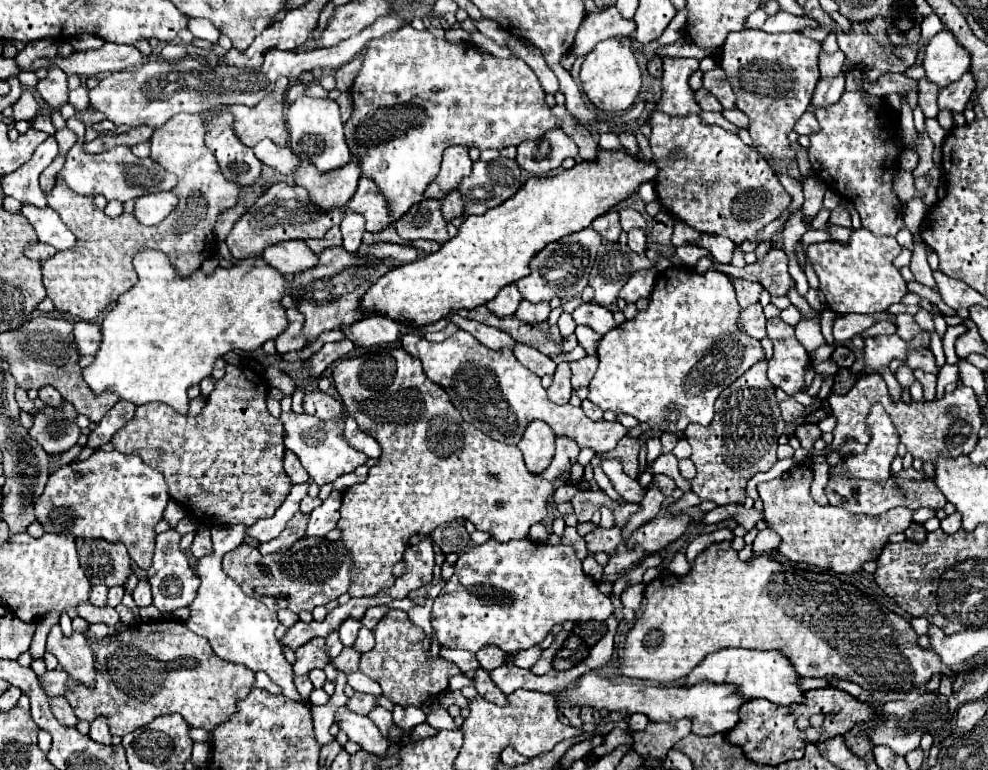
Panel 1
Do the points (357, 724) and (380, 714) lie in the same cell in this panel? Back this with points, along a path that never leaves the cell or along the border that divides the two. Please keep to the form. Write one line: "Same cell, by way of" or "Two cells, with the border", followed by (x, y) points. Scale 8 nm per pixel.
Two cells, with the border (368, 716), (378, 726), (380, 733), (382, 733), (384, 737), (389, 738)

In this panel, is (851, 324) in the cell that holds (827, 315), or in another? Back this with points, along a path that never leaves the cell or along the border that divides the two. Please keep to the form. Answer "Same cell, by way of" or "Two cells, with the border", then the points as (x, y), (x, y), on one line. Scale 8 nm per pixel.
Two cells, with the border (834, 343), (832, 327), (834, 324), (834, 319), (838, 315)

